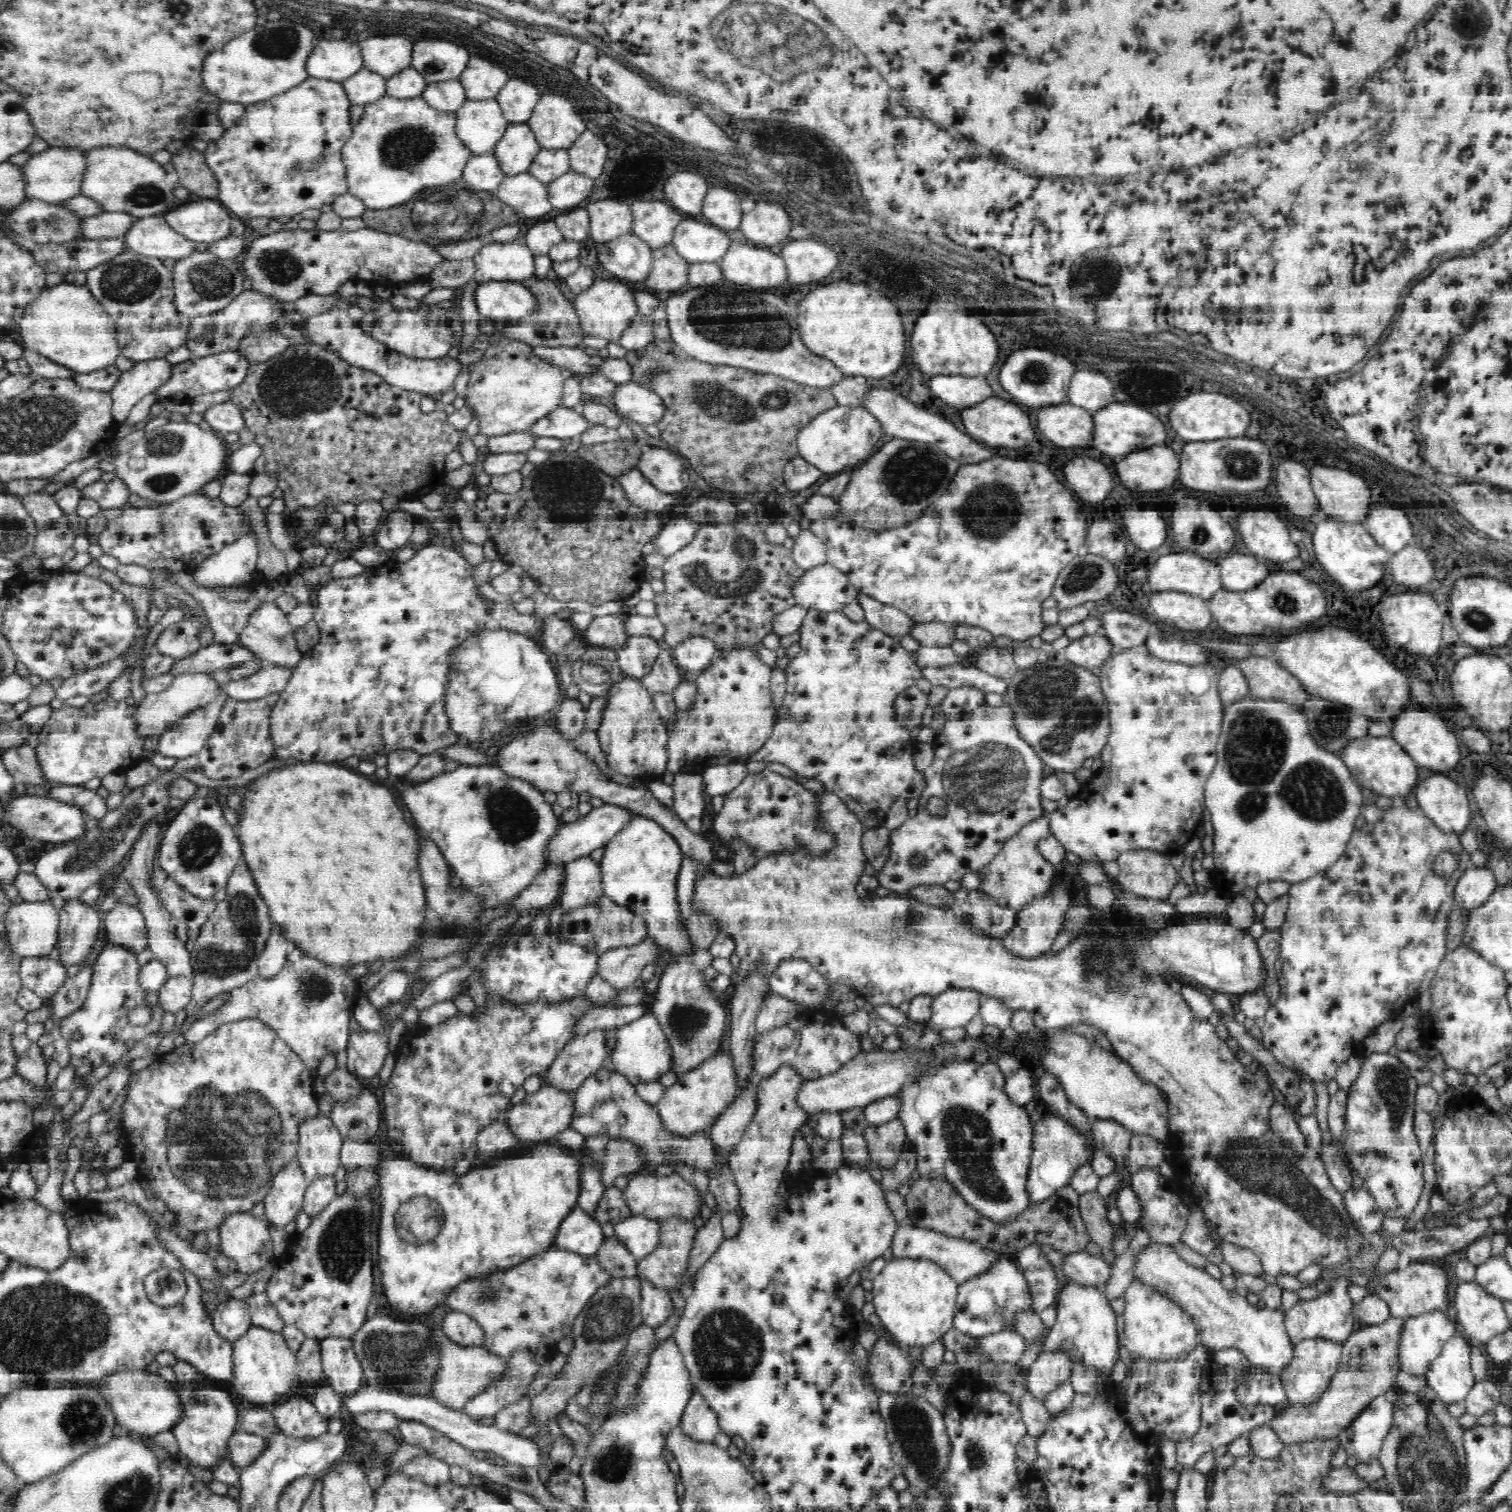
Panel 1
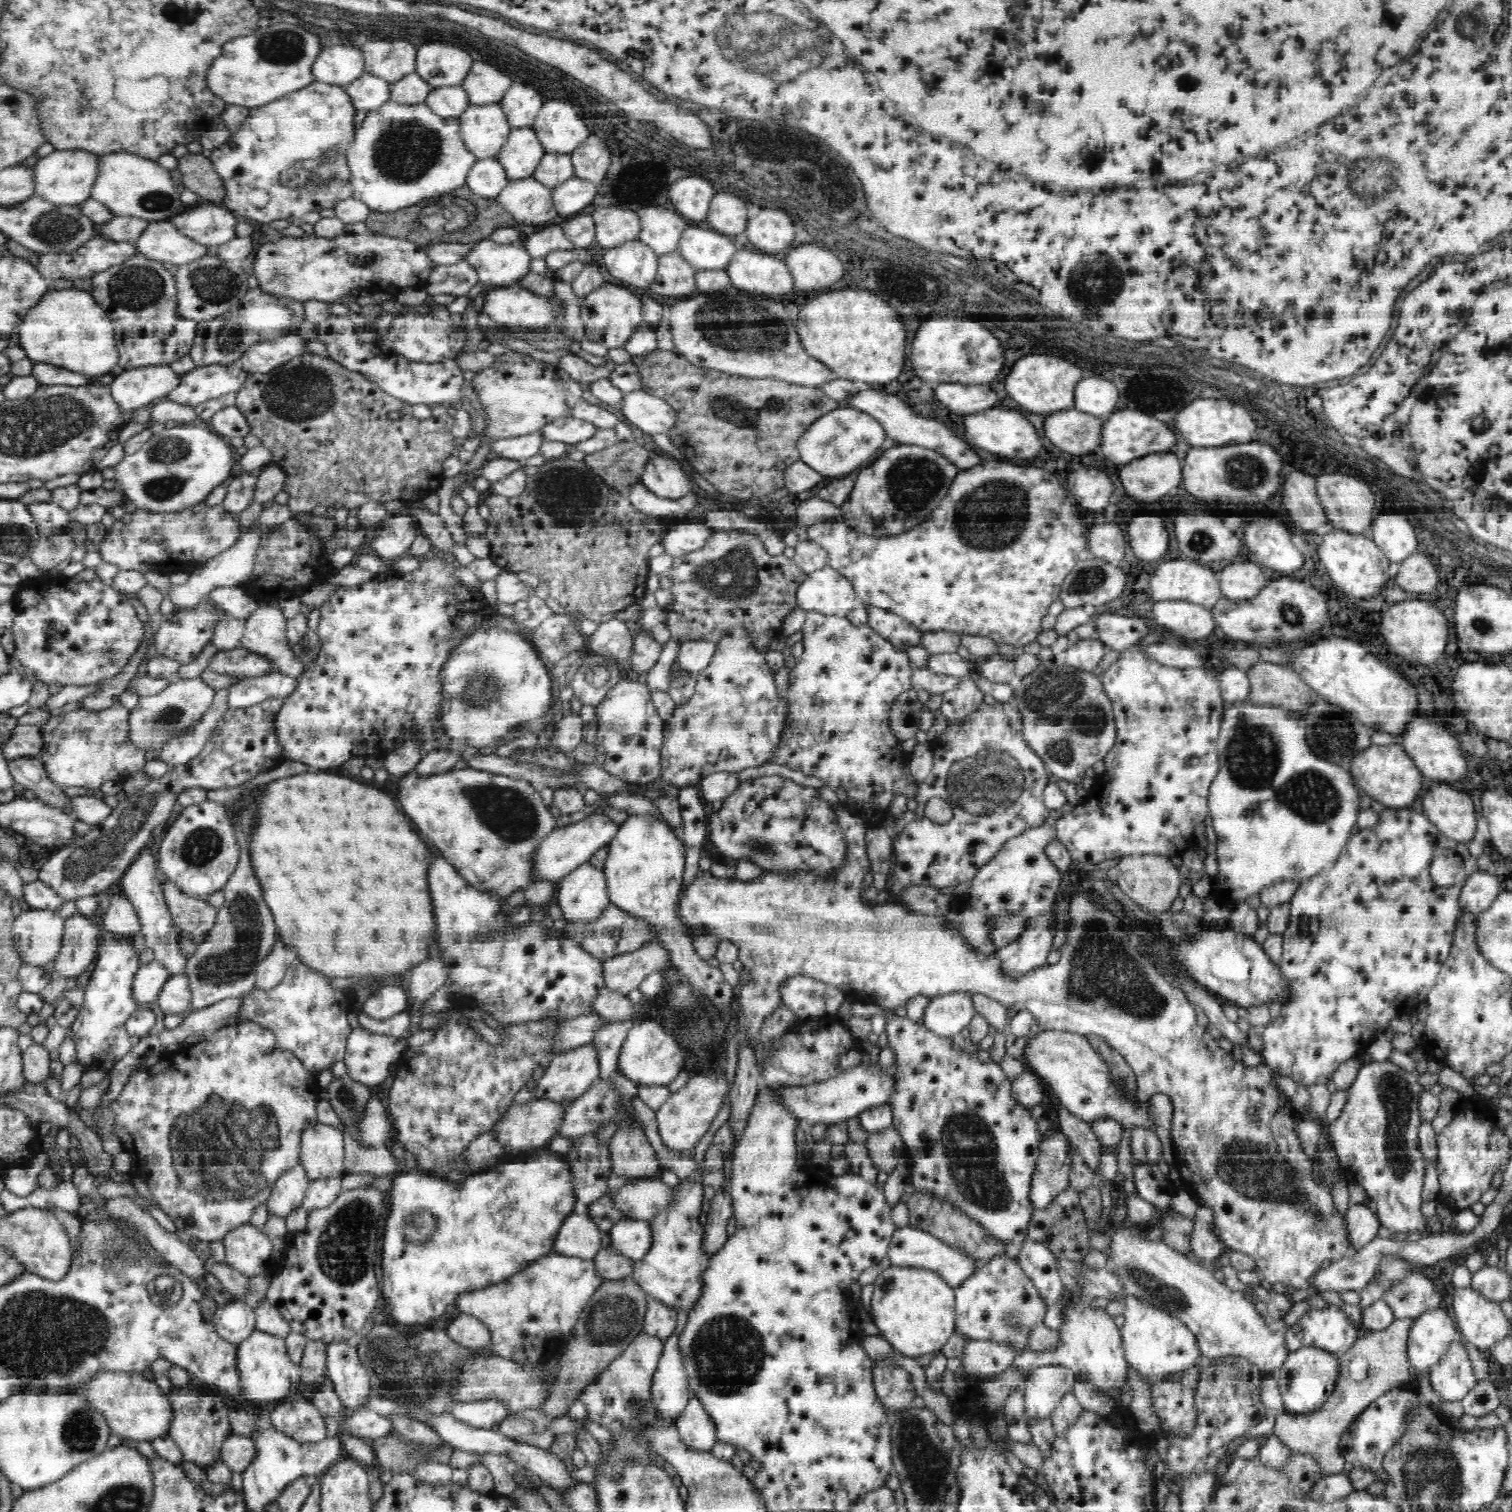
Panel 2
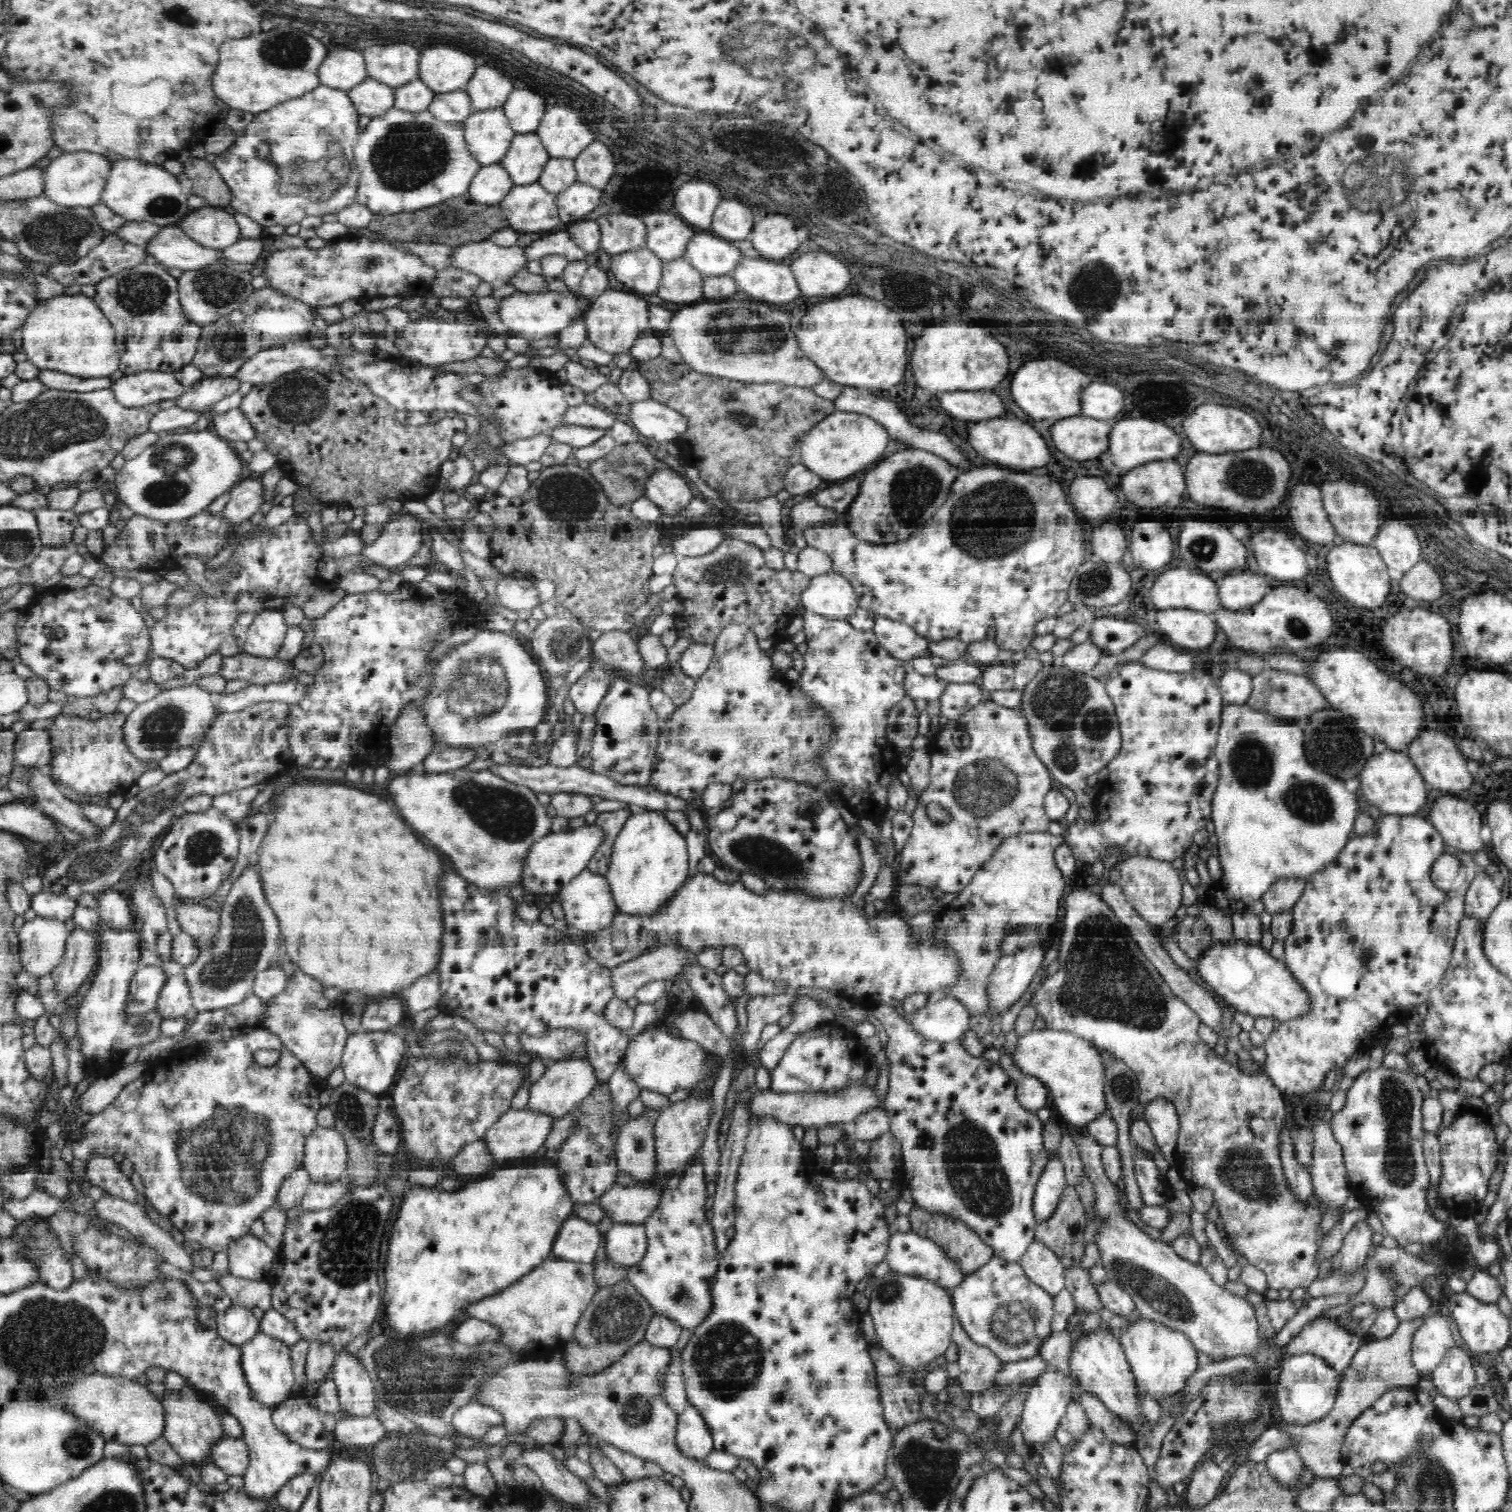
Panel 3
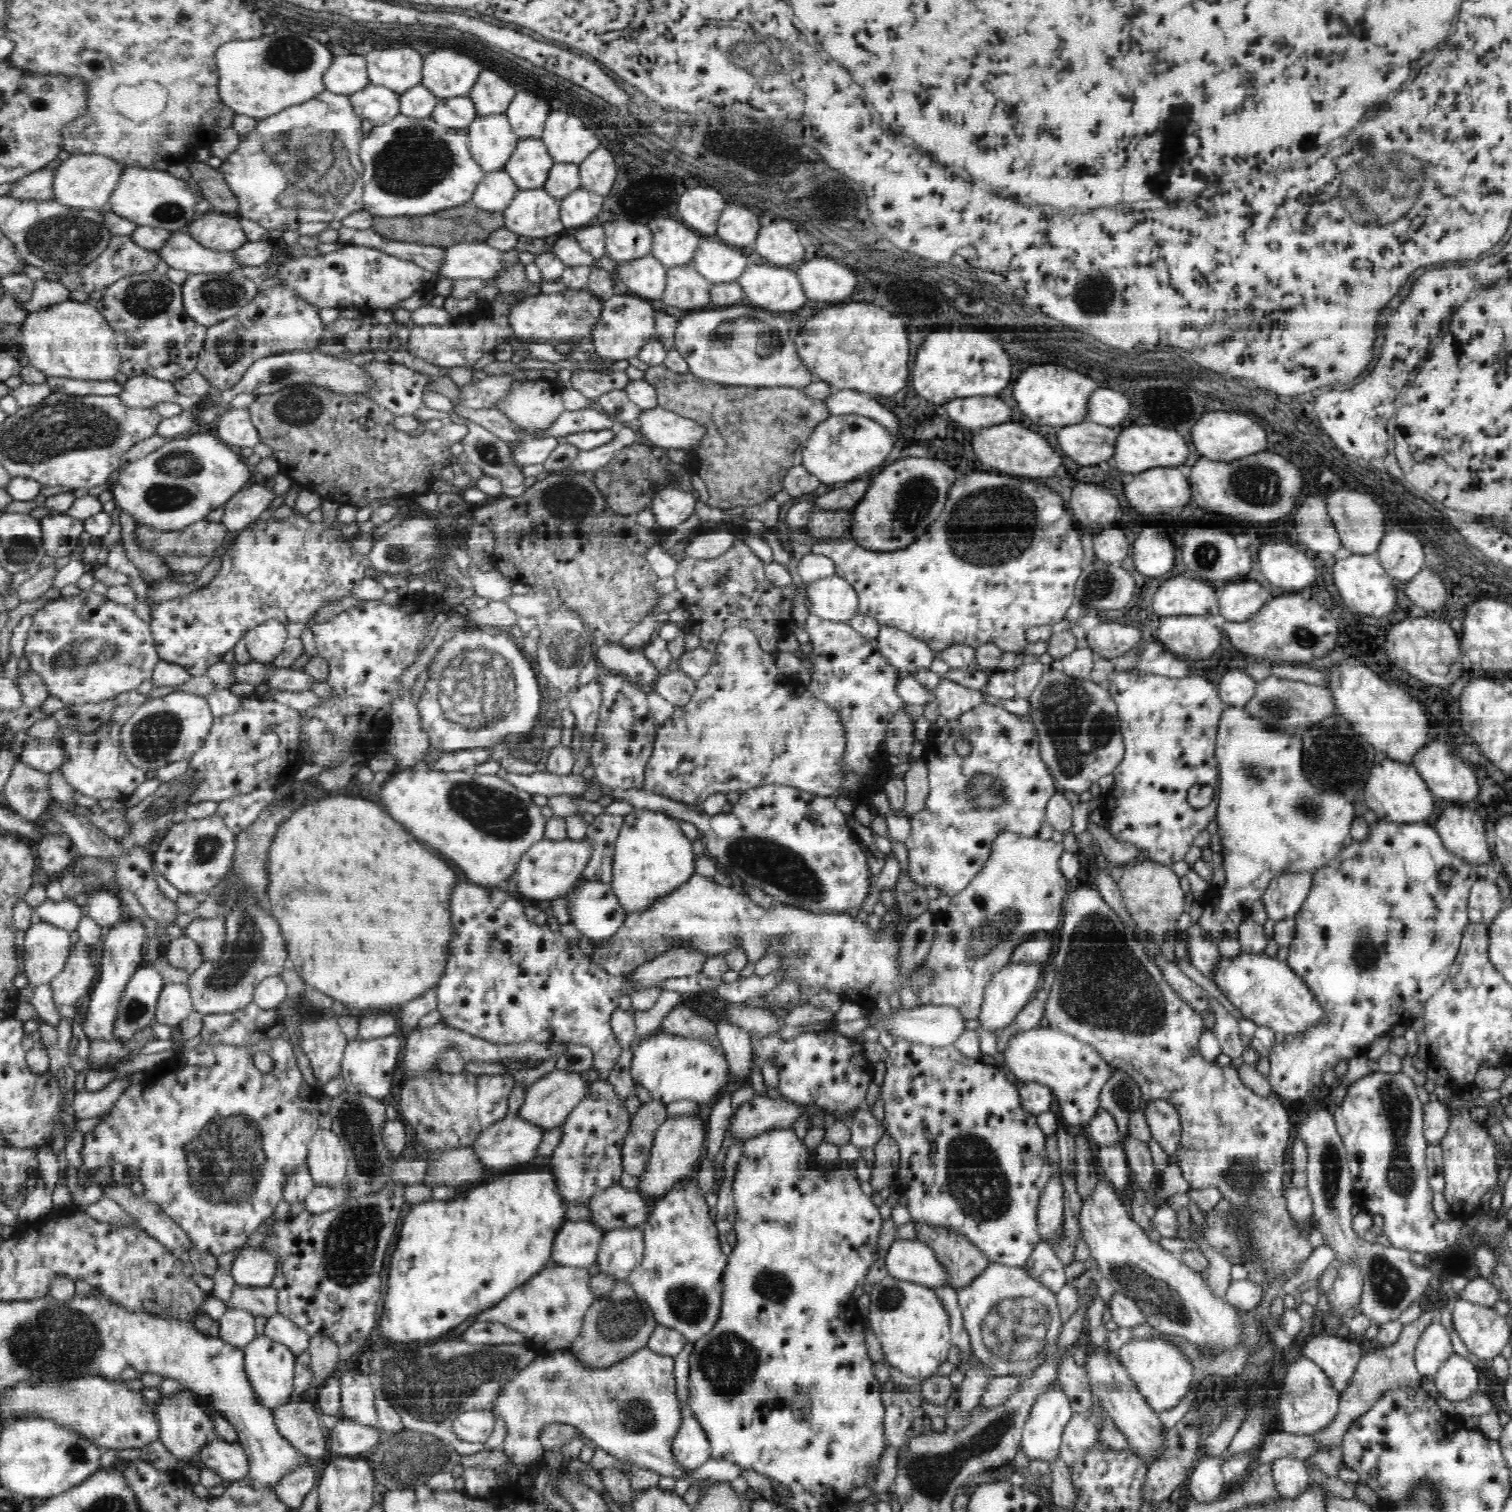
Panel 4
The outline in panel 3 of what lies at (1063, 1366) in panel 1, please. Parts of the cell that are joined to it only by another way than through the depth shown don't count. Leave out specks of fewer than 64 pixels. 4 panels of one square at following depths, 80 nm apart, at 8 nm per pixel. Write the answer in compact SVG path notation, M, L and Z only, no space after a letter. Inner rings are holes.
M1049 1368L1027 1384L1027 1397L1023 1404L1020 1429L1032 1452L1041 1450L1044 1443L1055 1439L1055 1430L1064 1416L1066 1405L1072 1400L1072 1377Z

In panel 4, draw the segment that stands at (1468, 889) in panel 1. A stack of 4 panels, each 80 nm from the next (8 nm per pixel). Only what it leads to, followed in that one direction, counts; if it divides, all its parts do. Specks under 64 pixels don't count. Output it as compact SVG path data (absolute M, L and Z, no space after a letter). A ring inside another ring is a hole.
M1478 877L1469 892L1467 906L1469 920L1473 923L1490 924L1504 905L1500 888L1492 880Z

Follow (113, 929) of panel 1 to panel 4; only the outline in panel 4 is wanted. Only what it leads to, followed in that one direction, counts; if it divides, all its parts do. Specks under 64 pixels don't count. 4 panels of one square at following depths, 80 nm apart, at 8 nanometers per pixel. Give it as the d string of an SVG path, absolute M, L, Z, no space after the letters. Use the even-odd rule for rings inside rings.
M109 890L92 892L89 895L89 903L82 912L96 919L96 923L105 931L127 918L126 908L120 897Z

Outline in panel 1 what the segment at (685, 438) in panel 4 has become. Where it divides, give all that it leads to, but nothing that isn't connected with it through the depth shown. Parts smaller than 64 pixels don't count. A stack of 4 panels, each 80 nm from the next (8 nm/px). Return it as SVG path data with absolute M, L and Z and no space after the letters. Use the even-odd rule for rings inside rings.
M636 381L616 383L612 402L620 414L641 426L655 425L663 417L665 411L662 397L640 386Z

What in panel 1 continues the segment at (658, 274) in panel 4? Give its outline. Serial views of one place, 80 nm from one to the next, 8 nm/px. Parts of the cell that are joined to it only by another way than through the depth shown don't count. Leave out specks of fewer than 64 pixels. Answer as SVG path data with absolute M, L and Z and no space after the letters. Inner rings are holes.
M633 233L614 239L610 243L593 243L598 261L616 278L630 283L646 280L652 270L652 247Z

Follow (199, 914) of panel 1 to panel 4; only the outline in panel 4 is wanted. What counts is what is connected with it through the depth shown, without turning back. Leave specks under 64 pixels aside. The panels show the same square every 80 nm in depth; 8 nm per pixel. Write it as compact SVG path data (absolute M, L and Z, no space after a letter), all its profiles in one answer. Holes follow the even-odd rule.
M197 918L187 925L185 934L198 944L204 960L220 958L226 942L225 920Z

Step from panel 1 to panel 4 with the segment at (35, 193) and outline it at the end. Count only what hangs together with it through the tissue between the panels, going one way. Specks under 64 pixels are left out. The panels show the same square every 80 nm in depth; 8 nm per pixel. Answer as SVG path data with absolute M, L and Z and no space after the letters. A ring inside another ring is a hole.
M71 155L54 170L54 200L71 208L100 211L106 208L124 165L104 155Z

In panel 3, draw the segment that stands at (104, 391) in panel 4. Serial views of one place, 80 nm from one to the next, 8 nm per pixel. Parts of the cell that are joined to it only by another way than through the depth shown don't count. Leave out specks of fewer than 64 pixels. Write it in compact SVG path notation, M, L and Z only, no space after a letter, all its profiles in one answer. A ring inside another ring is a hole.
M39 369L37 379L48 389L90 392L100 389L111 389L113 380L110 377L94 377L83 379L80 376L67 375L64 372Z

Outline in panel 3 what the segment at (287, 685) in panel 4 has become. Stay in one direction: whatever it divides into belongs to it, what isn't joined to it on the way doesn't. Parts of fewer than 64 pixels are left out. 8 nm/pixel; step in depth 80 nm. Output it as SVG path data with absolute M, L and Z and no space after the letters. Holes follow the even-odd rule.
M243 651L235 656L224 656L219 673L224 679L246 680L253 684L270 684L270 682L288 682L296 680L296 670L286 661L263 659Z

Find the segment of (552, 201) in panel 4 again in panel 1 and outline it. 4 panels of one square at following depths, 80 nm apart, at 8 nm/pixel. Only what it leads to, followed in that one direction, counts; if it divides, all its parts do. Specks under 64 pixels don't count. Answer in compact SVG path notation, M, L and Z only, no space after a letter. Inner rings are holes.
M529 171L502 180L495 196L515 210L520 218L542 221L553 209L548 201L548 188Z

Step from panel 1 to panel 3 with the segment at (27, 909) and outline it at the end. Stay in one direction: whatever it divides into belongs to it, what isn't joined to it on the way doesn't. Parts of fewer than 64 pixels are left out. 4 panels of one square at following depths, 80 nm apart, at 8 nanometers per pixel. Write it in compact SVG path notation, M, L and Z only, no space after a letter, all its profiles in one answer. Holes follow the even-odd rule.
M36 915L24 921L16 934L23 968L34 978L52 972L65 955L69 932L64 921L50 917Z

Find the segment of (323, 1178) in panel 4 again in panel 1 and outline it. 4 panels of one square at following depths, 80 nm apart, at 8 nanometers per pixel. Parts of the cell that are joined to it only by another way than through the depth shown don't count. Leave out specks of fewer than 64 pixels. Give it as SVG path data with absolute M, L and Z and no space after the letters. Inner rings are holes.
M319 1112L299 1128L297 1162L306 1181L333 1176L341 1164L343 1139L330 1117Z

